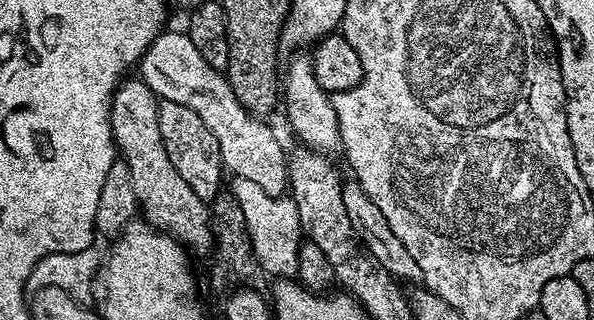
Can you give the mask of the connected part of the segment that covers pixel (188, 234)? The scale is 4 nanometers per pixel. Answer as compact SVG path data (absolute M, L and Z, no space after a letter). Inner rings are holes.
M141 79L123 80L110 104L110 130L114 136L117 156L132 175L135 202L140 206L141 216L147 225L161 229L176 241L181 241L187 250L202 253L215 244L211 229L211 206L180 179L180 171L172 167L164 139L160 135L158 106L160 99Z

